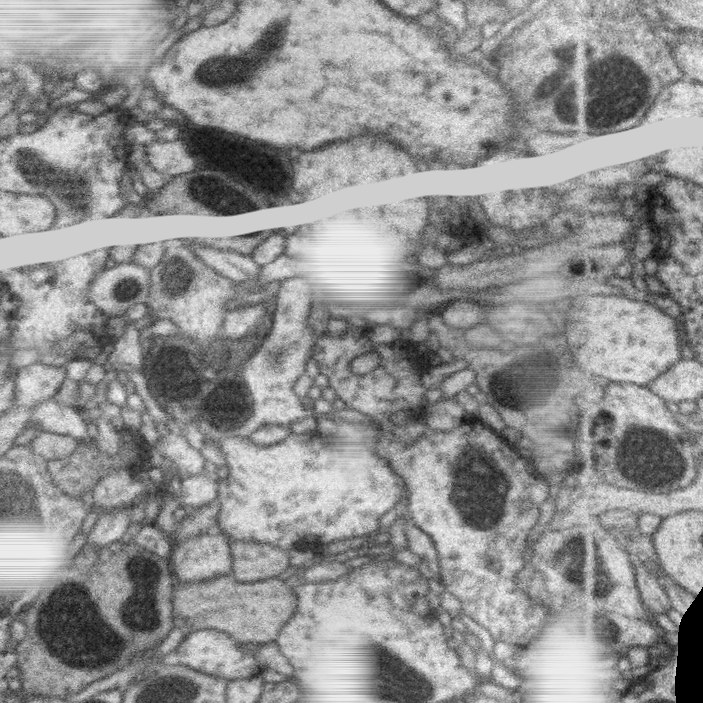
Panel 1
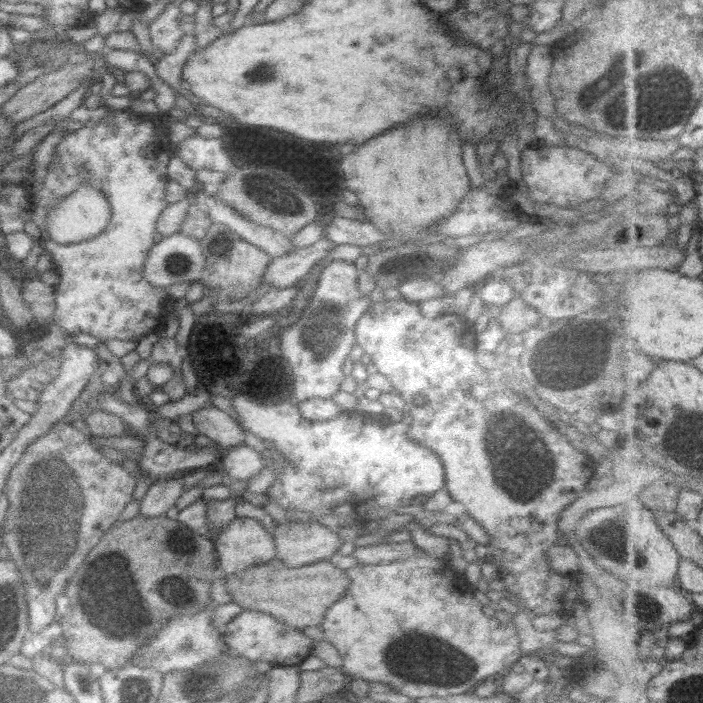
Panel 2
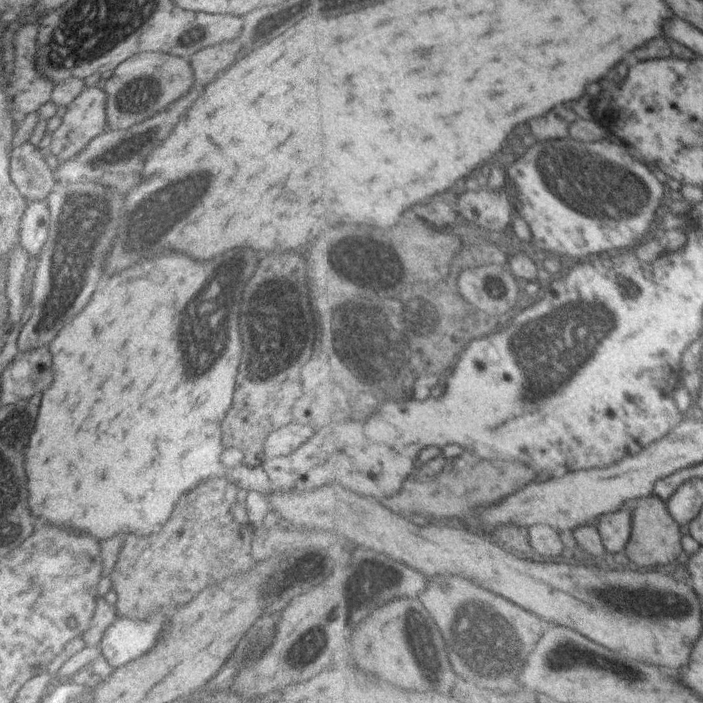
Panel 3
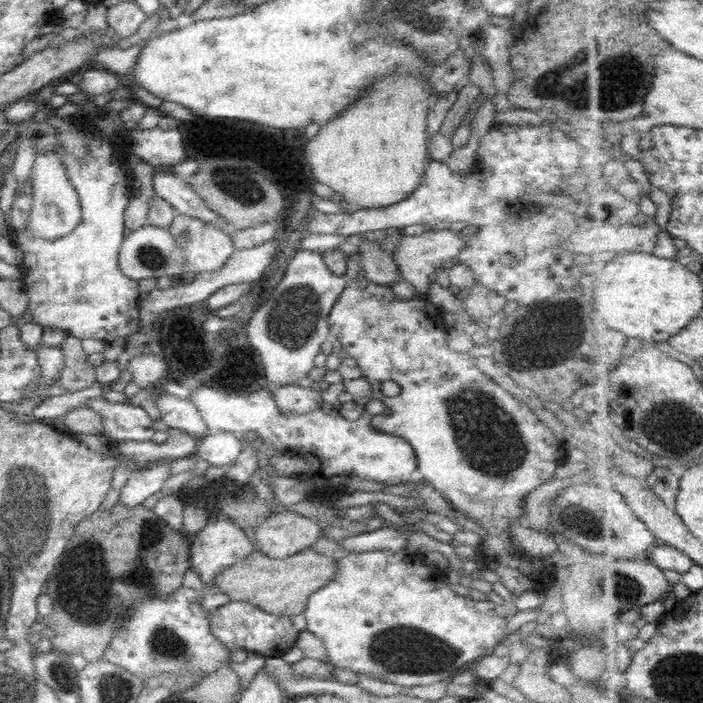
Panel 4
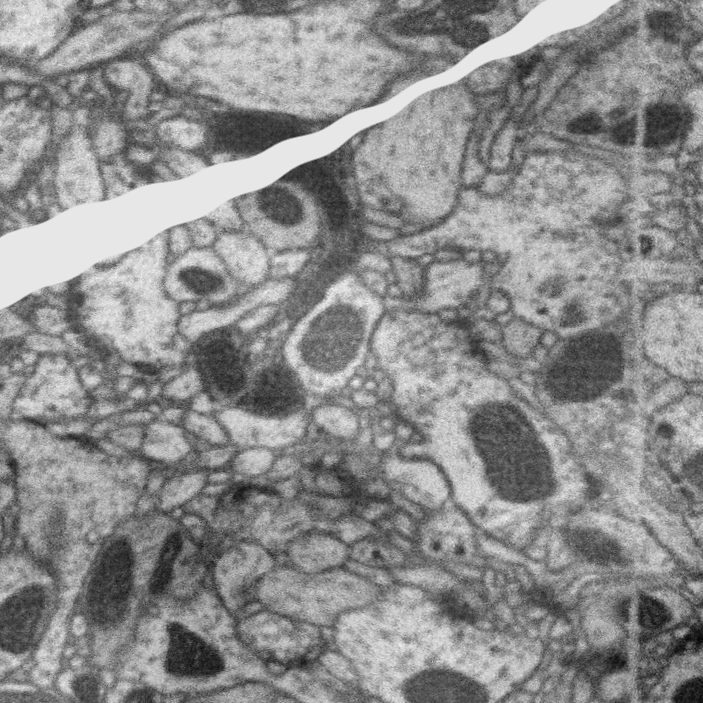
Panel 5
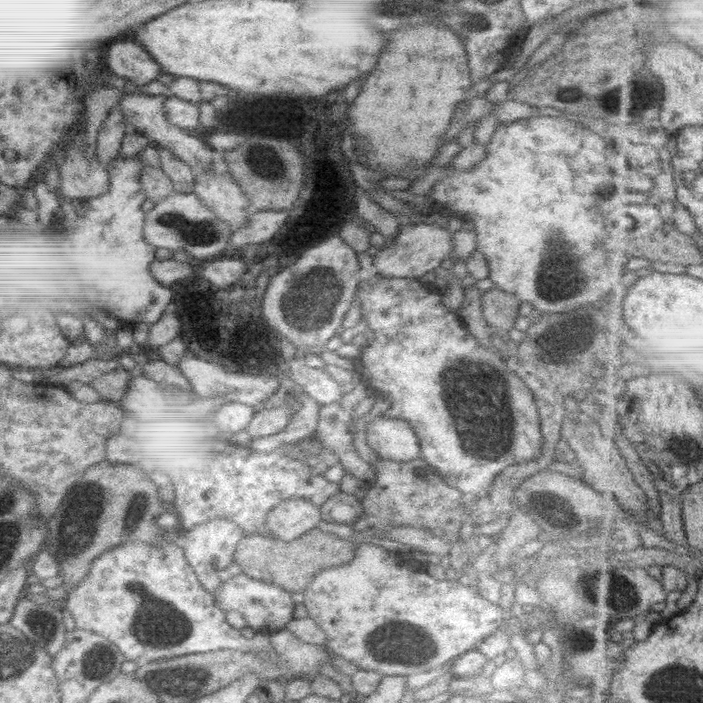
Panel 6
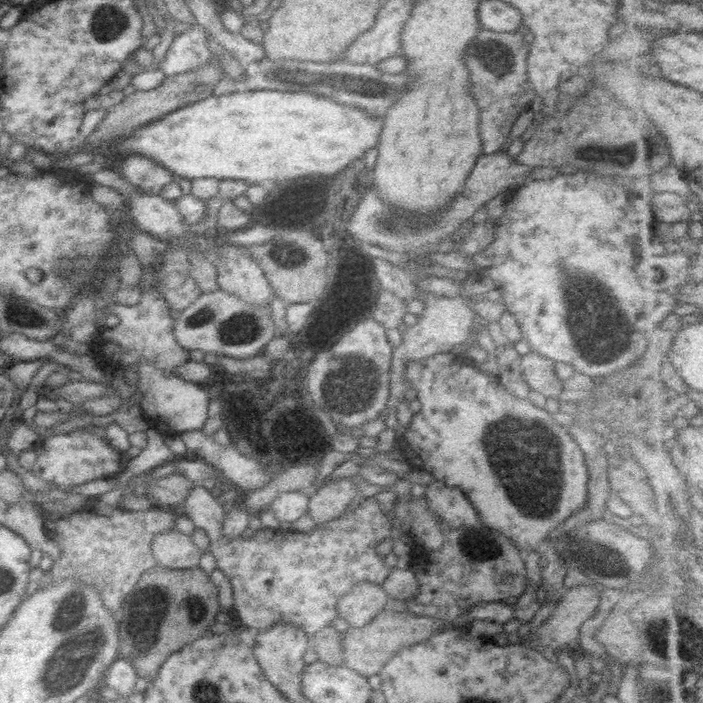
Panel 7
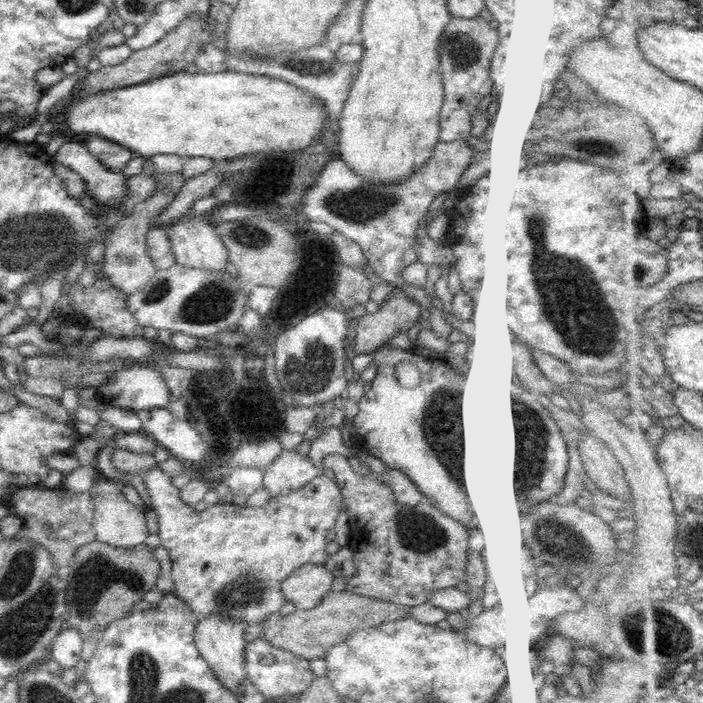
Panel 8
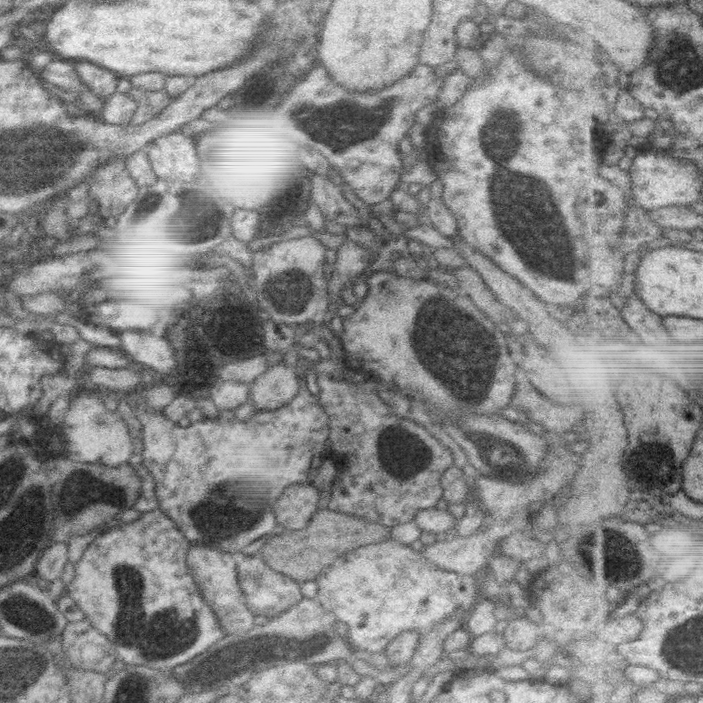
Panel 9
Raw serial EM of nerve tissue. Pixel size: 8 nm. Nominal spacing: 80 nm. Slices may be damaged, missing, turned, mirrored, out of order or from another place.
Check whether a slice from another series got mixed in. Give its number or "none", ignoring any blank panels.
3

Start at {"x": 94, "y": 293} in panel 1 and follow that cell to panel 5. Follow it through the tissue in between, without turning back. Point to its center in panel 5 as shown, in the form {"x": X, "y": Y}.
{"x": 196, "y": 274}

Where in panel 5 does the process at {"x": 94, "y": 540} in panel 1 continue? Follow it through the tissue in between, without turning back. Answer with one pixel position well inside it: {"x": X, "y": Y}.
{"x": 178, "y": 490}

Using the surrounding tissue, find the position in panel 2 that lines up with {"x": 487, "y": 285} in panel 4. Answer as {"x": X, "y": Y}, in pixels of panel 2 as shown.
{"x": 518, "y": 301}

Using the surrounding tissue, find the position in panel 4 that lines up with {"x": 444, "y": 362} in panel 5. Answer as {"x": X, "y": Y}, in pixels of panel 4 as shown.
{"x": 408, "y": 336}

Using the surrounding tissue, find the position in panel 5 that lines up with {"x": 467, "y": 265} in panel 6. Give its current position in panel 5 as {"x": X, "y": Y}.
{"x": 487, "y": 298}

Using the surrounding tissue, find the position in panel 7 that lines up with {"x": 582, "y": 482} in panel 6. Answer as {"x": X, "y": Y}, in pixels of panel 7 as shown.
{"x": 640, "y": 536}

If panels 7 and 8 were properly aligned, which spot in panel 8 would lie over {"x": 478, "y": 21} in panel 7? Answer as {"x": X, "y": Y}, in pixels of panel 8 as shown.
{"x": 441, "y": 9}

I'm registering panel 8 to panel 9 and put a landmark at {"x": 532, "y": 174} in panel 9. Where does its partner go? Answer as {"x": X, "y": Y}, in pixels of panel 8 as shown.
{"x": 572, "y": 252}

